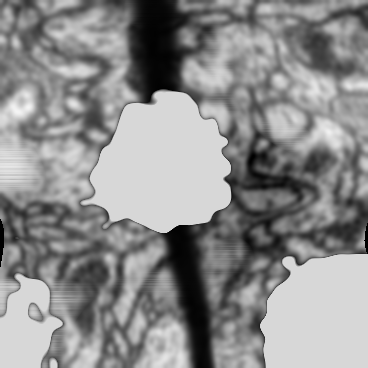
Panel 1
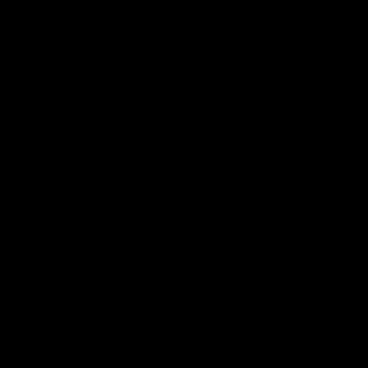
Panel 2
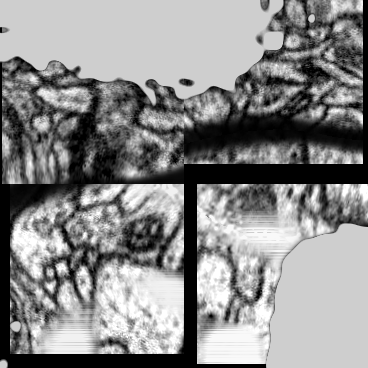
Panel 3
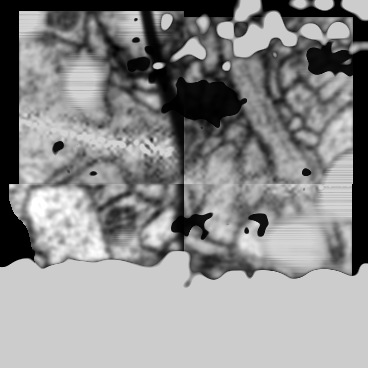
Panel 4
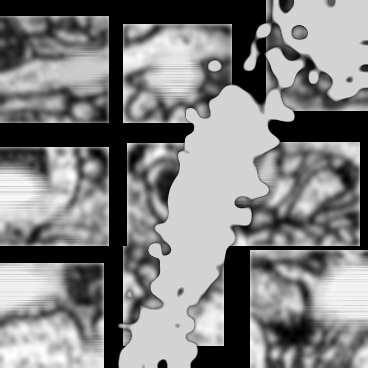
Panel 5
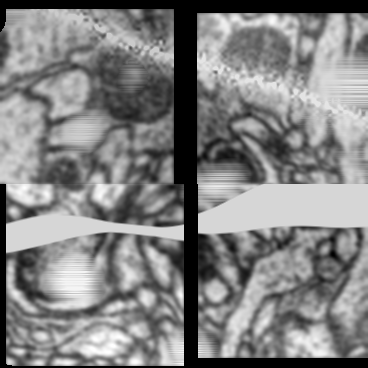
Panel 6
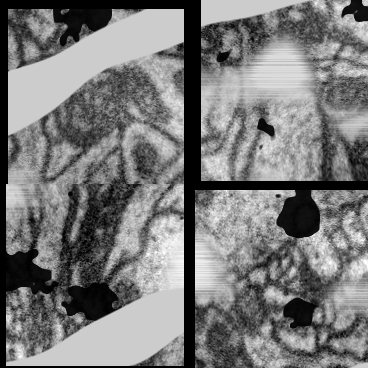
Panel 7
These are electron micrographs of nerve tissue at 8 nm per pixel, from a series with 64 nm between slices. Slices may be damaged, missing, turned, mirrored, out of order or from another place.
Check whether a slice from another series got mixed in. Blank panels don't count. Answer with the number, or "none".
7

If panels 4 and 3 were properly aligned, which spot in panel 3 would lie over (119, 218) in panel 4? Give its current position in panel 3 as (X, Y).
(151, 235)

